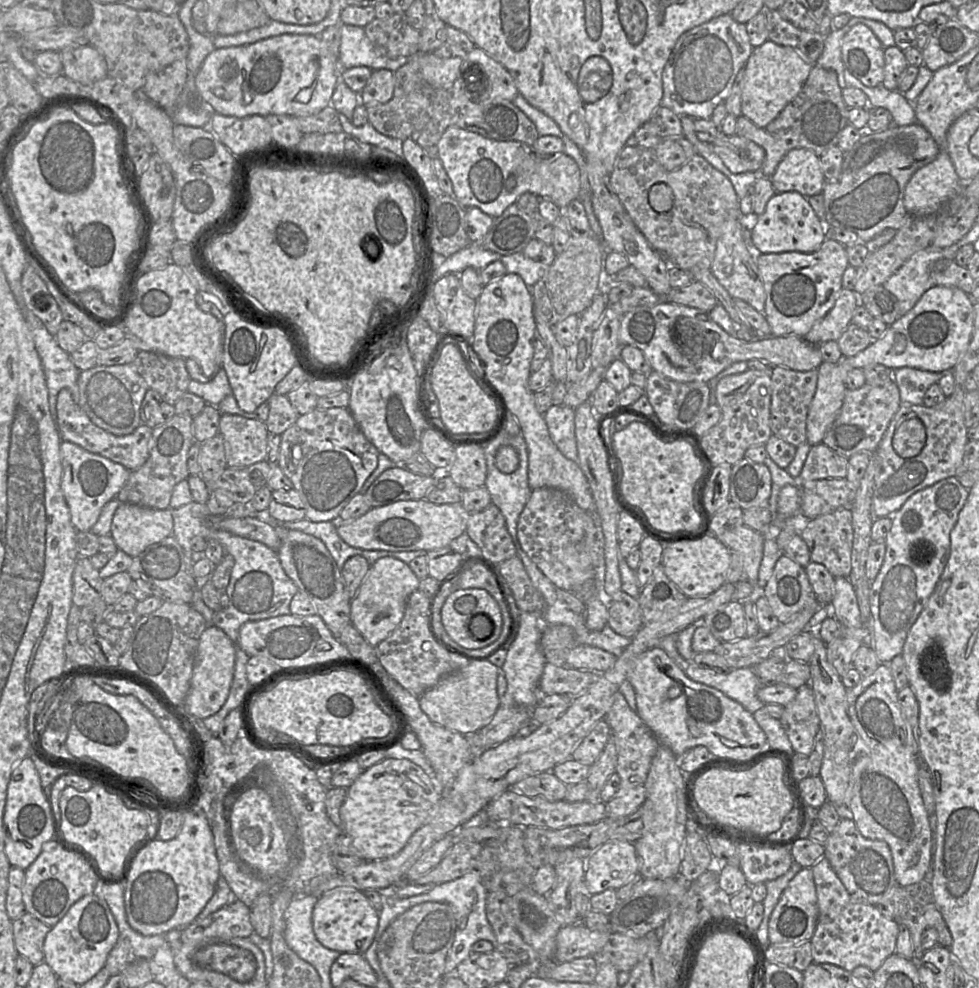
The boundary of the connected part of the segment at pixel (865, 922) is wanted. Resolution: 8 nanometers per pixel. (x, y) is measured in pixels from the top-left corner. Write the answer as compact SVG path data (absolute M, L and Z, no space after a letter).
M823 857L811 867L817 895L818 918L810 943L815 964L831 964L851 972L858 966L876 971L896 952L900 924L884 917L875 905L853 899Z

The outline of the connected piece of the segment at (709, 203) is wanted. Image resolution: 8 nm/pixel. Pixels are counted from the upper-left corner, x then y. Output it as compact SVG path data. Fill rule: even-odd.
M626 145L616 157L609 179L625 212L648 243L686 271L694 266L709 268L723 224L731 219L740 222L743 216L731 181L699 154L681 167L667 170L658 162L654 148ZM656 183L665 183L673 191L673 205L669 211L658 212L649 204L648 192Z

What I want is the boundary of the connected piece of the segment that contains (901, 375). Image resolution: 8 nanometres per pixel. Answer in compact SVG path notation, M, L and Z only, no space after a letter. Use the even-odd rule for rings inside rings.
M911 367L894 370L895 383L903 404L923 405L927 389L937 384L942 376L951 372L934 372Z

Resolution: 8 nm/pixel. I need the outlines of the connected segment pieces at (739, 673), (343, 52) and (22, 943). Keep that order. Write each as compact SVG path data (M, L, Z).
M676 634L663 637L656 646L662 648L692 680L721 691L751 713L764 707L758 697L762 683L753 667L734 668L723 673L699 667L679 653Z
M340 22L341 43L339 45L340 71L365 66L372 70L387 69L392 72L404 65L409 58L388 58L375 49L364 32L364 28Z
M26 912L12 921L12 928L18 954L28 959L33 966L44 963L43 945L51 927Z

